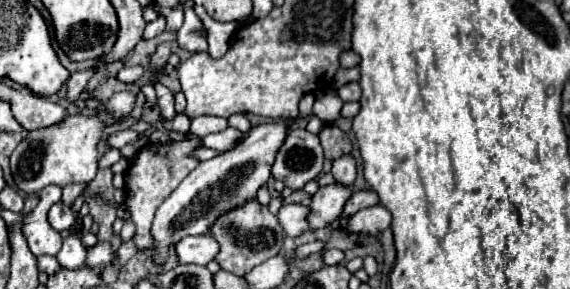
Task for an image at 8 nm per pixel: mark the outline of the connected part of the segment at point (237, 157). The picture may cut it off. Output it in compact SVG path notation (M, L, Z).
M266 122L254 126L238 144L236 148L214 156L212 160L200 162L182 182L180 186L160 204L156 210L150 234L152 234L152 250L154 250L154 264L162 266L168 260L168 250L176 242L186 236L202 236L208 234L212 224L224 216L226 212L240 208L256 198L256 192L268 182L270 168L280 146L286 140L288 128L292 122Z

